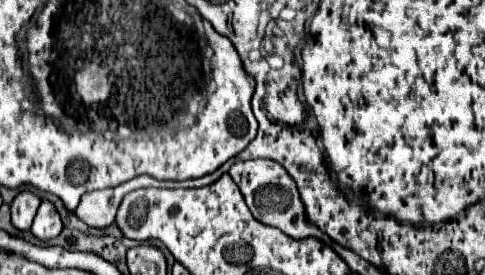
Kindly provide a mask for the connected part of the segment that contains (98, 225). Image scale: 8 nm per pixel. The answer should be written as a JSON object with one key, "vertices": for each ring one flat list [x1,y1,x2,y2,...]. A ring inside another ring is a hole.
{"vertices":[[225,163,221,165,217,171,199,177,199,179,189,179,189,181,157,181,153,177,135,177,131,181,127,181,125,185,119,185,117,189,103,189,97,193,85,193,85,197,81,197,79,207,75,209,75,215,89,227,95,229,105,229,115,221,115,213,119,203,123,201,123,197,135,189,143,189,143,187,167,187,167,189,177,189,177,187,205,187,213,181,217,181,221,177,221,173,227,173,229,167,233,163]]}

